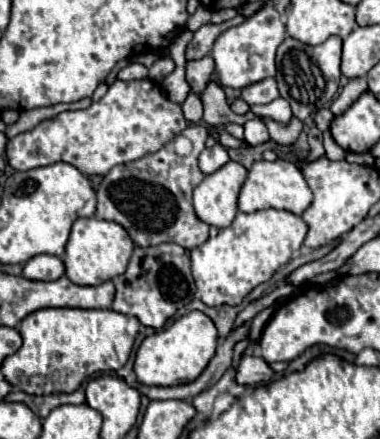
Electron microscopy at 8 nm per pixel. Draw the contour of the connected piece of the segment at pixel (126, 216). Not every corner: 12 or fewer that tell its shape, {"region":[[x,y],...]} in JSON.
{"region":[[189,125],[193,151],[173,143],[113,167],[95,217],[139,247],[209,239],[193,189],[209,133]]}

